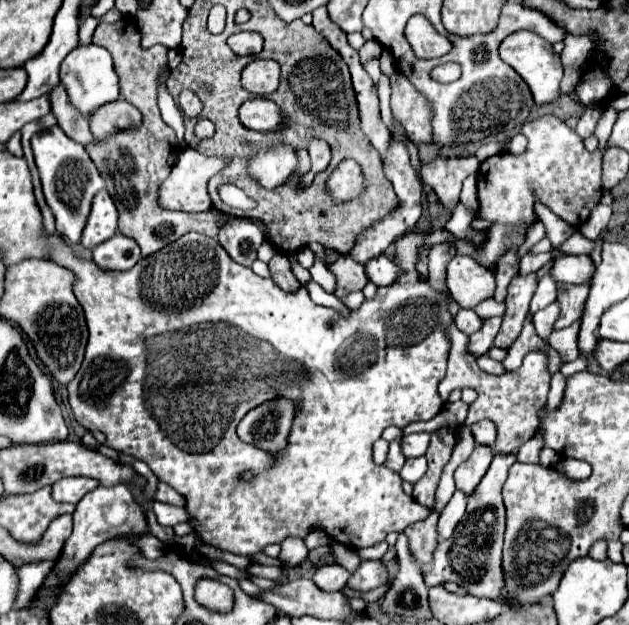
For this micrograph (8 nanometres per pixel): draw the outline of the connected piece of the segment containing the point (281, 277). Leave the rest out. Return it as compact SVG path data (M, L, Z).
M276 253L272 263L268 265L270 267L270 273L272 273L272 279L284 289L284 291L296 291L300 287L298 279L292 275L290 271L290 263L288 263L288 257L286 255L280 255Z

